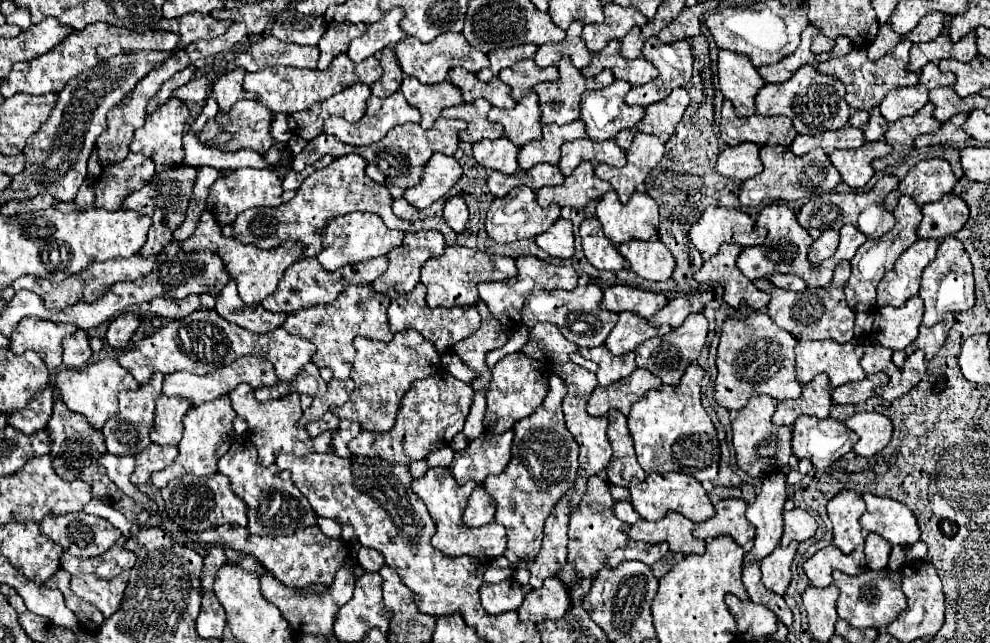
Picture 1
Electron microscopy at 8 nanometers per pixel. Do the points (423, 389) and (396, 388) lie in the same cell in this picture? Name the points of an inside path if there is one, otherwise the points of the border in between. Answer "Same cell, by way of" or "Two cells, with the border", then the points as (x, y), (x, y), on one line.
Two cells, with the border (392, 428), (396, 423), (400, 402), (404, 394), (410, 389), (410, 386), (415, 381), (423, 380), (428, 376), (433, 376), (435, 373), (445, 370)

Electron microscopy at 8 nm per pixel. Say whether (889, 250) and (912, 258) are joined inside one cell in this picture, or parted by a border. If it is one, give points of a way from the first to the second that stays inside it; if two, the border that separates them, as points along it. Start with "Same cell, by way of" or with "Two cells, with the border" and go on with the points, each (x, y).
Two cells, with the border (876, 308), (877, 287), (880, 280), (894, 267), (896, 260), (904, 253), (904, 250), (911, 248), (912, 244), (915, 244), (916, 240), (919, 239)

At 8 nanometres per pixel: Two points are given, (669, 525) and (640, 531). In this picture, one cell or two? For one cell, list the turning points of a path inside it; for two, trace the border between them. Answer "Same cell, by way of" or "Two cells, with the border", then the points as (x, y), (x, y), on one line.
Same cell, by way of (655, 535)

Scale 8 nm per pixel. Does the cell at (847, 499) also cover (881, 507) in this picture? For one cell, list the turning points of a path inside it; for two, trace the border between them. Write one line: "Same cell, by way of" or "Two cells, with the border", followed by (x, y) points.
Two cells, with the border (862, 495), (862, 498), (866, 503), (866, 509), (864, 514), (862, 514), (859, 523), (862, 527), (863, 533), (866, 534)

